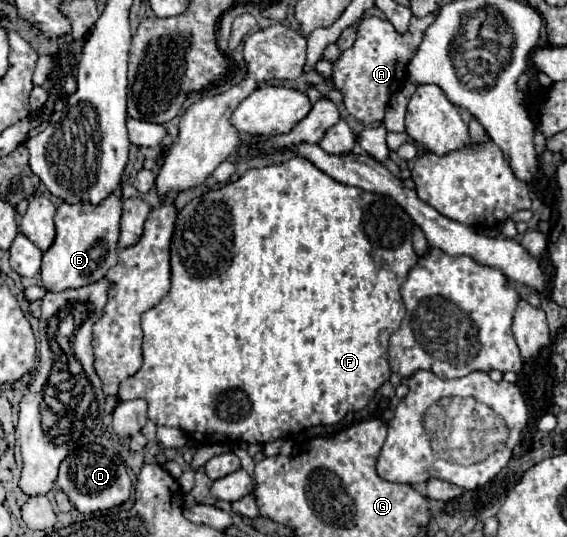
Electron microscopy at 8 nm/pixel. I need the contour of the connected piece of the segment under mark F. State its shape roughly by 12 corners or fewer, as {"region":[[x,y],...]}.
{"region":[[306,158],[194,198],[118,398],[200,444],[364,410],[418,260]]}

